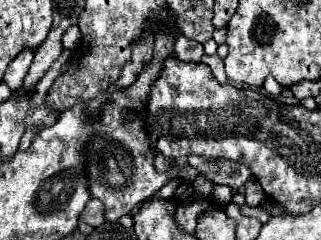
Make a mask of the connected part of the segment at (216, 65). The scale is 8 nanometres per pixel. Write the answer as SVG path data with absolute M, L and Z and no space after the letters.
M205 56L203 64L207 64L207 66L211 68L211 72L213 72L215 80L217 80L219 84L229 82L229 80L227 80L227 76L225 76L225 70L223 70L223 60L221 60L219 56Z

